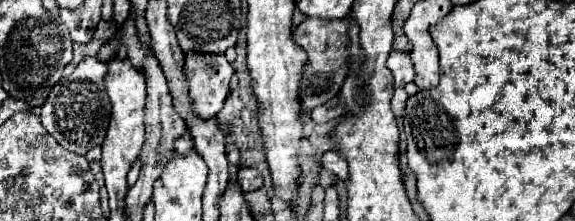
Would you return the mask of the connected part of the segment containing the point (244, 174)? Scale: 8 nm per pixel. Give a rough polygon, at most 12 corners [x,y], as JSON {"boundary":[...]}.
{"boundary":[[240,168],[236,176],[242,192],[262,188],[256,168]]}

